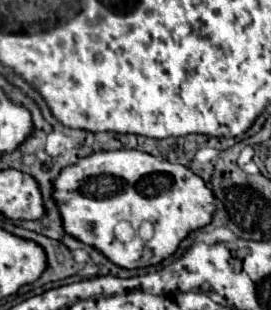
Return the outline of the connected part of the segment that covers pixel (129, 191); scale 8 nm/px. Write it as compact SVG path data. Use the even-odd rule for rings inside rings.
M109 150L109 152L95 152L87 158L77 160L71 166L61 168L57 178L53 180L53 198L61 200L59 204L59 214L63 228L69 236L77 238L83 244L93 246L99 250L103 256L107 256L115 266L119 268L145 268L159 264L161 260L169 258L179 242L195 228L205 226L211 220L213 214L213 194L205 186L203 178L193 174L191 170L171 164L163 158L155 158L147 152L139 150ZM119 222L129 222L131 228L135 230L133 240L121 242L115 238L115 226ZM143 224L149 224L153 228L149 238L143 238L139 228Z

